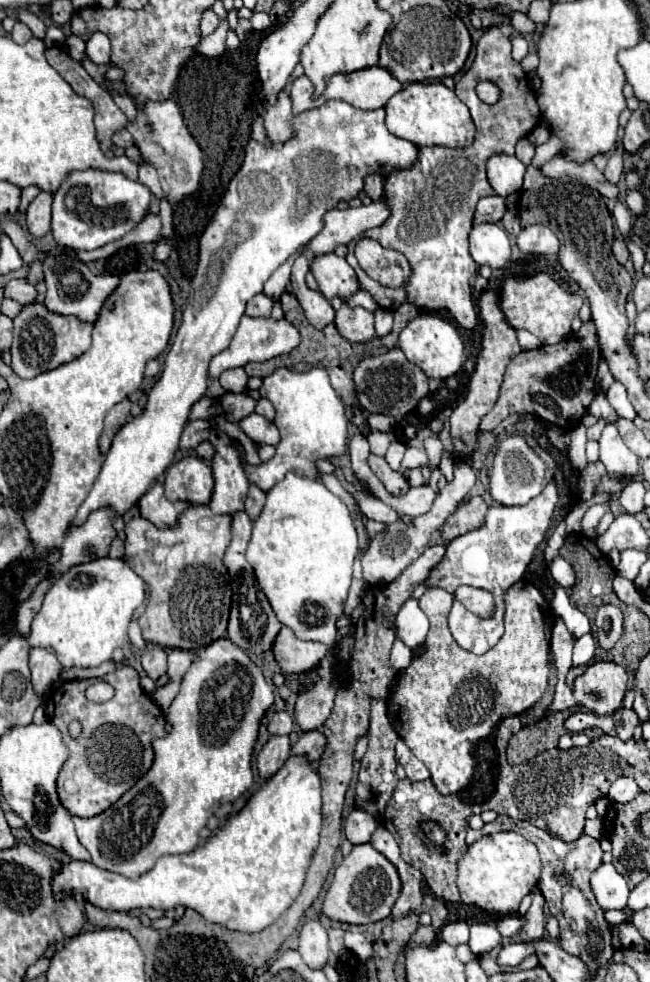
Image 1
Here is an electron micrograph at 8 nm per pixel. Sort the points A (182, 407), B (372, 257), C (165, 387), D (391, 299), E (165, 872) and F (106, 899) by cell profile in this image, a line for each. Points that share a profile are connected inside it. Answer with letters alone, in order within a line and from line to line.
A C
B
D
E F

